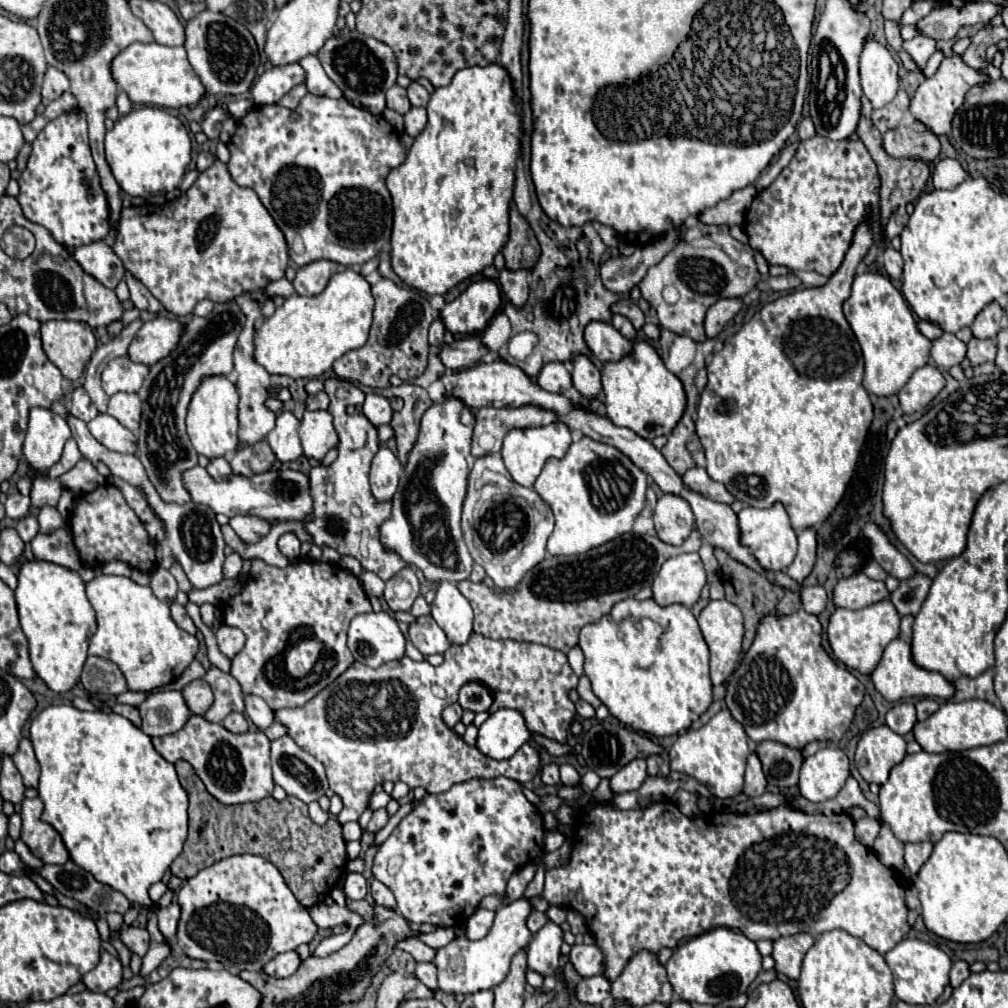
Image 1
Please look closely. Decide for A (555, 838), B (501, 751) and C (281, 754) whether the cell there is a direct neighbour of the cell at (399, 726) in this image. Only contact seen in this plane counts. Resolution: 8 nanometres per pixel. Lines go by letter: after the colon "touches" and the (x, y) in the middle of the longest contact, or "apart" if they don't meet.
A: apart
B: touches (515, 710)
C: touches (313, 756)

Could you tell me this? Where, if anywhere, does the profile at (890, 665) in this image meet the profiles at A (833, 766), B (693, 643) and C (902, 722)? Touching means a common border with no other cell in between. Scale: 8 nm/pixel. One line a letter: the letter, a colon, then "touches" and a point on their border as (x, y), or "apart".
A: apart
B: apart
C: touches (903, 700)

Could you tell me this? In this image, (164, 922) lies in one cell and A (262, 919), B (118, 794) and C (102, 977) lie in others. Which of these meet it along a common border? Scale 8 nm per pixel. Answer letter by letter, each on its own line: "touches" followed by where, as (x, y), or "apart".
A: touches (179, 918)
B: touches (159, 929)
C: apart

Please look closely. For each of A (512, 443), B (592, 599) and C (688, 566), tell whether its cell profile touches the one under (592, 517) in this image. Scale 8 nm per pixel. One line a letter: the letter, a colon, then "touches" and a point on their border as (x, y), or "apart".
A: touches (553, 458)
B: touches (588, 550)
C: apart

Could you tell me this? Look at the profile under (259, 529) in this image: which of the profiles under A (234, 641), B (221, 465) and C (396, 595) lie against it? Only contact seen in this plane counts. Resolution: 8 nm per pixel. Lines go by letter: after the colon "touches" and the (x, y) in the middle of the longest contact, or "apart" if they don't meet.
A: apart
B: apart
C: apart

